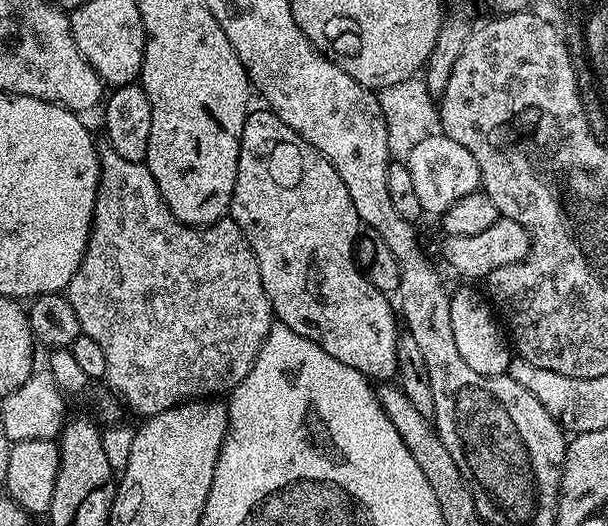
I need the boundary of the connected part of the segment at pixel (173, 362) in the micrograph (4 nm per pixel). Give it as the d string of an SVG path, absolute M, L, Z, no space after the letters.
M109 145L99 147L99 187L95 212L91 218L91 236L87 239L81 265L77 273L73 273L65 294L69 305L73 305L73 313L77 313L77 321L81 321L83 334L93 337L93 341L97 341L97 345L101 345L101 350L105 353L105 383L120 395L118 398L125 407L127 402L128 409L136 411L143 415L142 417L165 413L165 409L173 409L181 403L226 396L237 384L245 381L249 369L253 369L253 361L257 361L257 353L265 337L273 326L271 302L261 281L257 257L234 219L224 217L202 229L178 223L169 205L161 197L161 189L157 189L157 181L153 173L149 173L146 162L125 161L125 157L121 157L121 153L117 153Z

